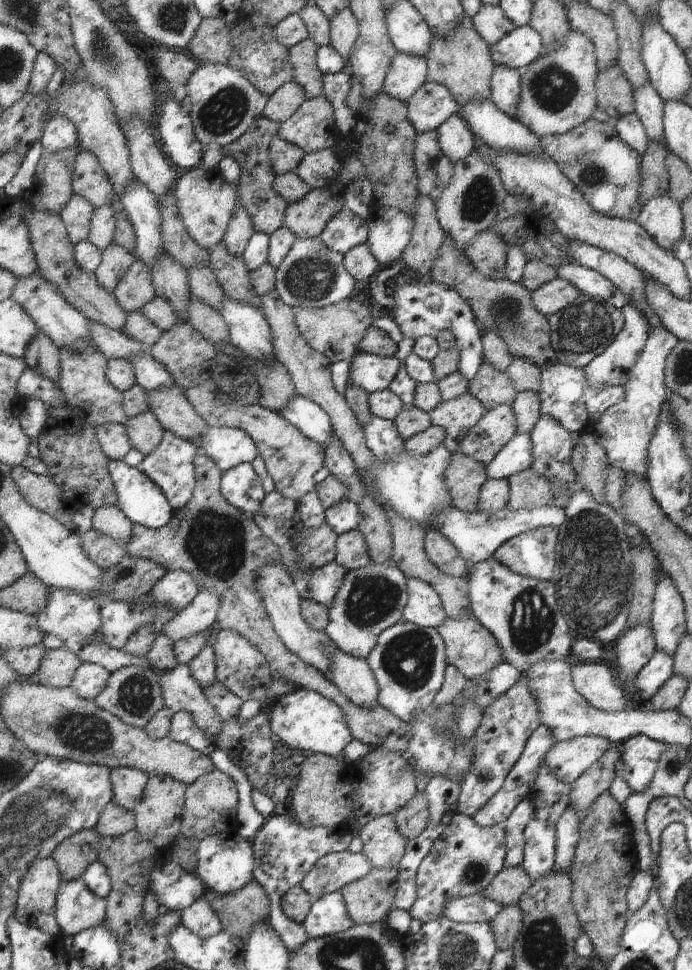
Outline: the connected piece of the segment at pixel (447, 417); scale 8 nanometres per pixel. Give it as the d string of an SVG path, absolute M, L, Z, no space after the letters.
M466 392L458 398L442 401L430 412L431 424L445 430L442 445L451 453L459 451L461 444L460 432L464 434L464 428L471 429L484 416L487 410L484 405Z

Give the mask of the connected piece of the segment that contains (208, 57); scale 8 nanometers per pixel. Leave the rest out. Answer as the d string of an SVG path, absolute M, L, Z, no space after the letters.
M202 19L186 51L200 63L228 65L232 52L231 30L222 19Z

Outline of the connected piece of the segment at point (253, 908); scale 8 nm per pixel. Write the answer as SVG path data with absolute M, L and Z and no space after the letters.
M254 880L229 895L217 895L205 886L203 898L211 904L224 930L244 944L256 923L262 920L269 922L270 899L264 888Z

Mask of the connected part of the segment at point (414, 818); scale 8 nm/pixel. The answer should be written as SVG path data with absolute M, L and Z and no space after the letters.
M417 792L414 798L394 814L398 832L407 840L416 838L429 821L429 802L425 792Z

